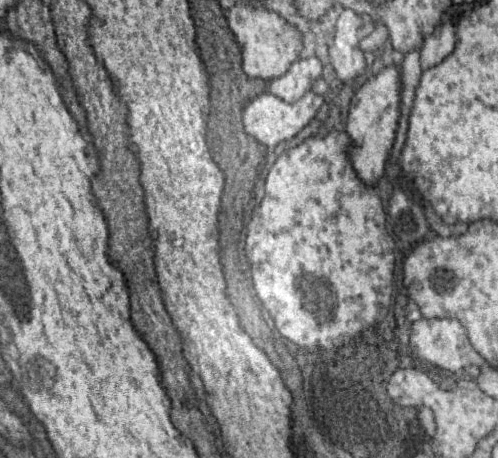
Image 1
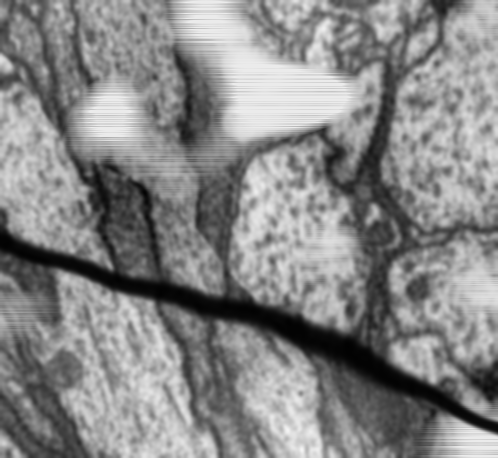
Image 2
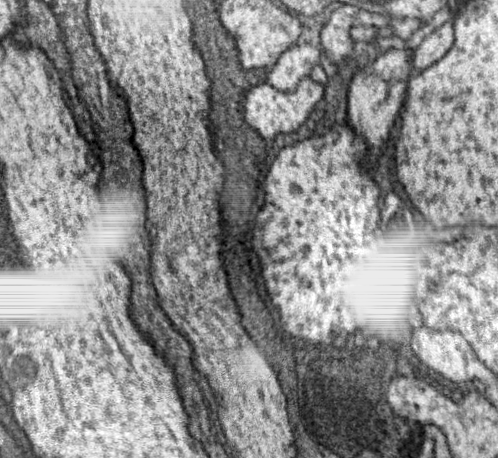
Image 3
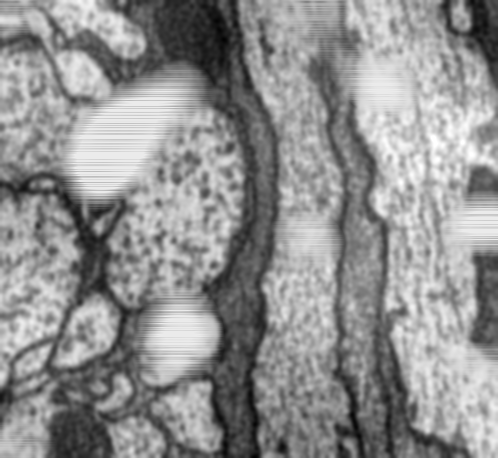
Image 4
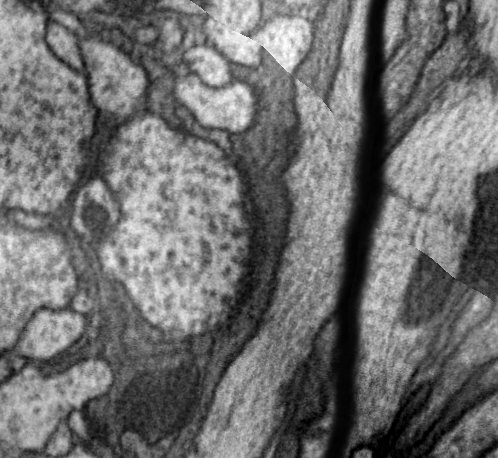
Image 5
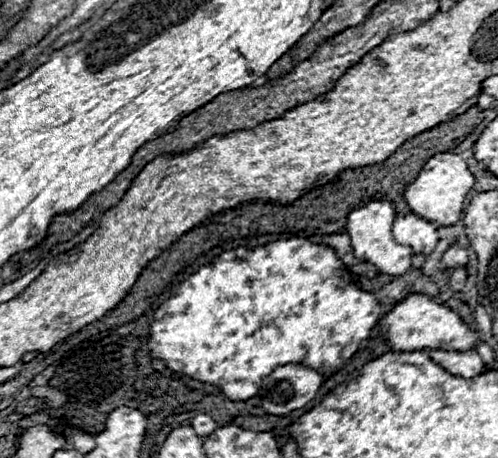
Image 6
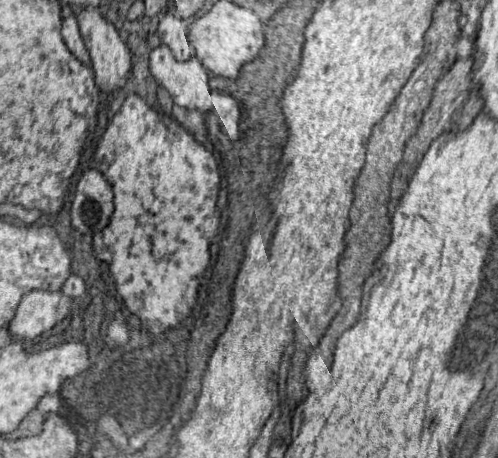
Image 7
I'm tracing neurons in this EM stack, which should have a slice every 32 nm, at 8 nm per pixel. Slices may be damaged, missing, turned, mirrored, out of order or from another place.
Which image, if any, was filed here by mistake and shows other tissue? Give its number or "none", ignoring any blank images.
none

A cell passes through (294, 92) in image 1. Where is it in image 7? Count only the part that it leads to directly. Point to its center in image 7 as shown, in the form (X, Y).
(171, 30)

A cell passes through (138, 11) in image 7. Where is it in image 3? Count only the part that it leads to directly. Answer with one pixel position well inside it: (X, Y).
(367, 33)

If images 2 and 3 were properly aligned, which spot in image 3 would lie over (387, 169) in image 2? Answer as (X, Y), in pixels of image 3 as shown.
(403, 161)

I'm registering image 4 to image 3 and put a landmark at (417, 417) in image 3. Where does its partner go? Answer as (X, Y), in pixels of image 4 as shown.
(126, 22)

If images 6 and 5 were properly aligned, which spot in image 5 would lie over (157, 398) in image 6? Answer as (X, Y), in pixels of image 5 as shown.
(118, 341)

